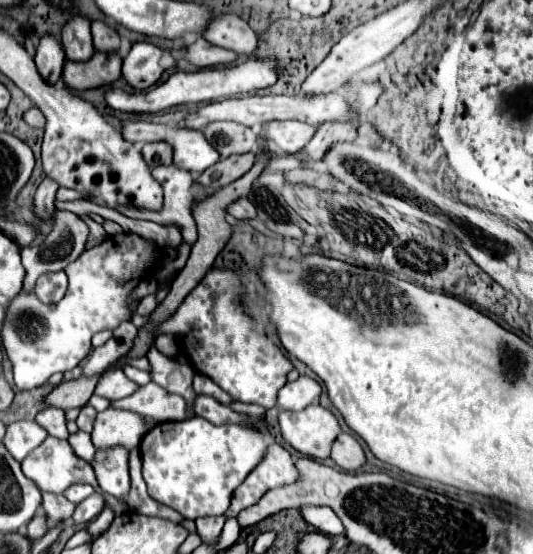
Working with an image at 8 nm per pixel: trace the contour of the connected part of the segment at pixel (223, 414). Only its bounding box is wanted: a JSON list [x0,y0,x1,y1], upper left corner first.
[193,395,249,423]

